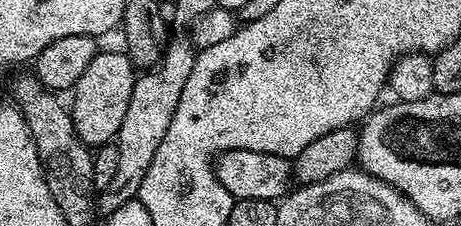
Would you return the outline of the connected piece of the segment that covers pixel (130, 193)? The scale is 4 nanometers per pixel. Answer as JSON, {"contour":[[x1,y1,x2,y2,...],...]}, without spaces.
{"contour":[[191,38,167,40,159,63,145,70,137,78,134,89,130,93,130,105,126,105,126,117,120,126,118,146,120,148,120,164,118,173,114,173,114,181,106,198,112,202,113,208,121,207,125,201,132,201,139,196,140,186,146,177,148,167,158,155,158,139,166,137,166,129,170,129,170,111,178,109,178,101,182,97,182,89,186,89,186,81,194,69,194,61,198,54]]}

